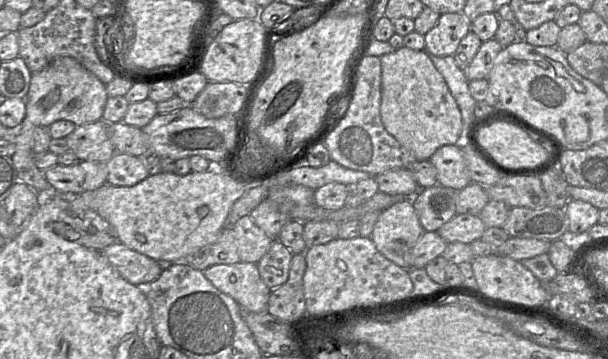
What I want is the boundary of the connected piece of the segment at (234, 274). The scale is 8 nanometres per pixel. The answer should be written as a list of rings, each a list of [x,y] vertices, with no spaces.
[[[218,264],[202,272],[216,289],[232,297],[243,311],[267,312],[271,289],[261,279],[257,264]]]

